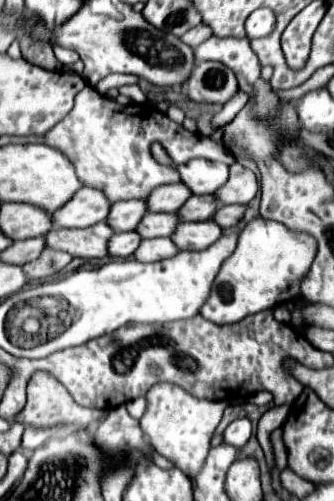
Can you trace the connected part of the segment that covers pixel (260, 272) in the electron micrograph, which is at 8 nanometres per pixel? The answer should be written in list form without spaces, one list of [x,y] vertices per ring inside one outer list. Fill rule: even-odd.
[[[263,217],[245,225],[239,235],[235,253],[221,265],[207,301],[201,307],[201,315],[217,325],[237,323],[247,315],[255,315],[265,309],[273,309],[287,301],[301,299],[301,281],[307,277],[309,267],[317,253],[317,241],[301,231],[293,231],[279,221]]]

